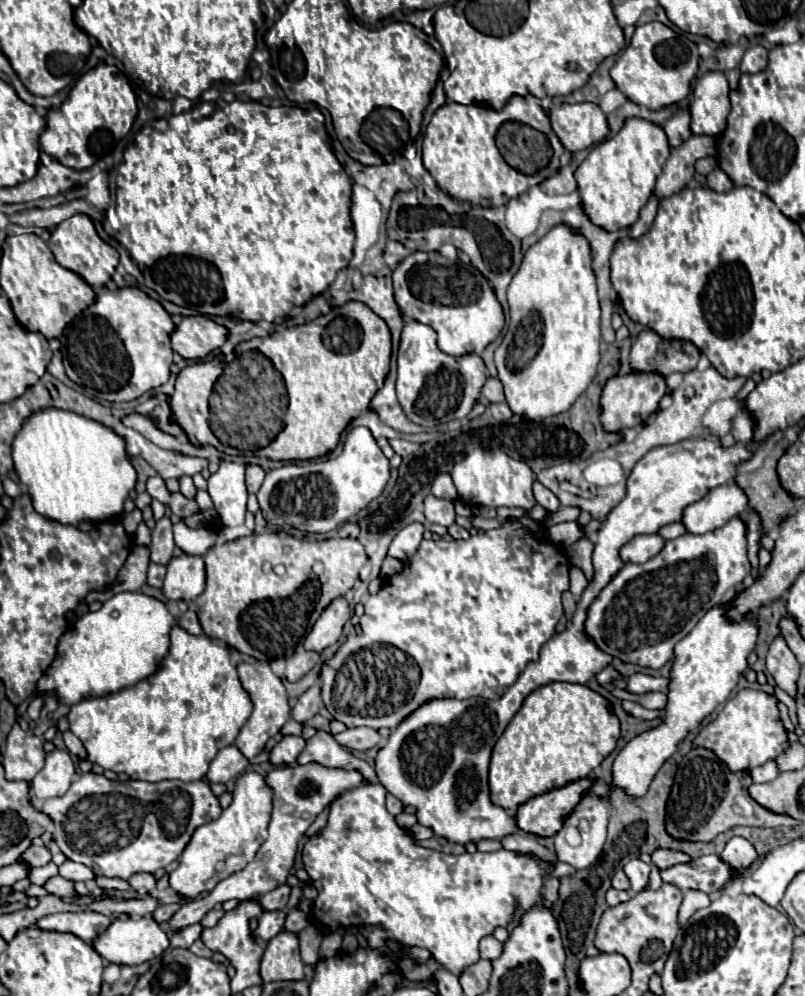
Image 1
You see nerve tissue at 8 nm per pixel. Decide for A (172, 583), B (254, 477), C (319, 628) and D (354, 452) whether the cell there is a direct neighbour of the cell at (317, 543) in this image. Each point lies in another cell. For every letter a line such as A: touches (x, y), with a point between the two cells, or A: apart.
A: touches (205, 579)
B: apart
C: touches (318, 619)
D: touches (299, 530)

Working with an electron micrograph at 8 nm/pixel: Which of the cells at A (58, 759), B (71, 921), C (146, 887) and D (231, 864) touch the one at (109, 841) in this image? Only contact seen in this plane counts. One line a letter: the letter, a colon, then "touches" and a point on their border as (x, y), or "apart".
A: touches (61, 794)
B: apart
C: touches (140, 872)
D: touches (195, 830)

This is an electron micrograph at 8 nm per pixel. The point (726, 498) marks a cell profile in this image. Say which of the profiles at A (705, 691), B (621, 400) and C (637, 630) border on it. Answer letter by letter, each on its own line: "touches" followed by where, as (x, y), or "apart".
A: apart
B: apart
C: touches (713, 528)

